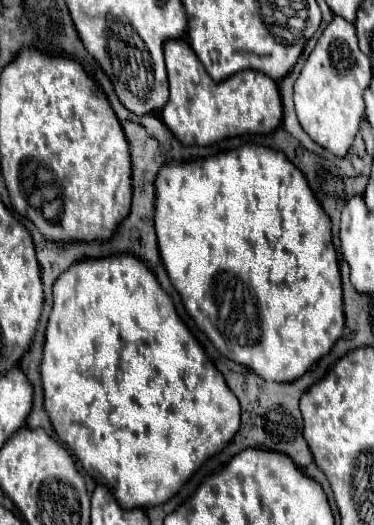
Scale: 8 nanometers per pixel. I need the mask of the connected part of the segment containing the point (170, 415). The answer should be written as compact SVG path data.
M117 253L109 257L99 257L99 259L85 259L81 263L73 263L73 267L65 269L59 277L57 283L53 285L53 309L49 315L47 331L45 331L45 343L43 343L43 359L41 359L41 383L43 383L43 407L53 423L55 433L63 443L71 447L75 457L79 459L81 467L97 481L103 483L113 491L121 507L125 509L135 509L135 507L155 507L167 503L179 489L181 485L199 469L199 465L219 453L237 433L239 429L239 401L227 387L223 375L217 371L214 363L209 359L202 345L197 343L197 339L191 335L187 325L179 319L175 305L171 297L161 289L159 281L151 273L149 267L145 267L145 261L129 255L129 253Z

